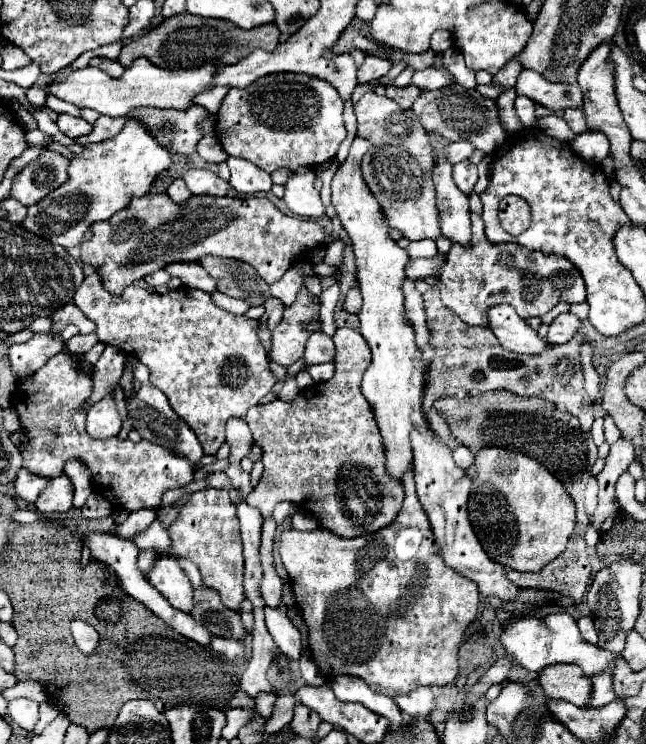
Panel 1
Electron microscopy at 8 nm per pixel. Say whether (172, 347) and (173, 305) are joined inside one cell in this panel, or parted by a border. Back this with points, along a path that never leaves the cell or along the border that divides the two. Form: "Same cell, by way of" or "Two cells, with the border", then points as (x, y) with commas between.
Same cell, by way of (177, 342)

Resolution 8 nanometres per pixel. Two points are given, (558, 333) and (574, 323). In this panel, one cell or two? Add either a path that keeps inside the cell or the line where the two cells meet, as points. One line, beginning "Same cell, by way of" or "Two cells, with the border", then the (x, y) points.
Same cell, by way of (564, 329)

